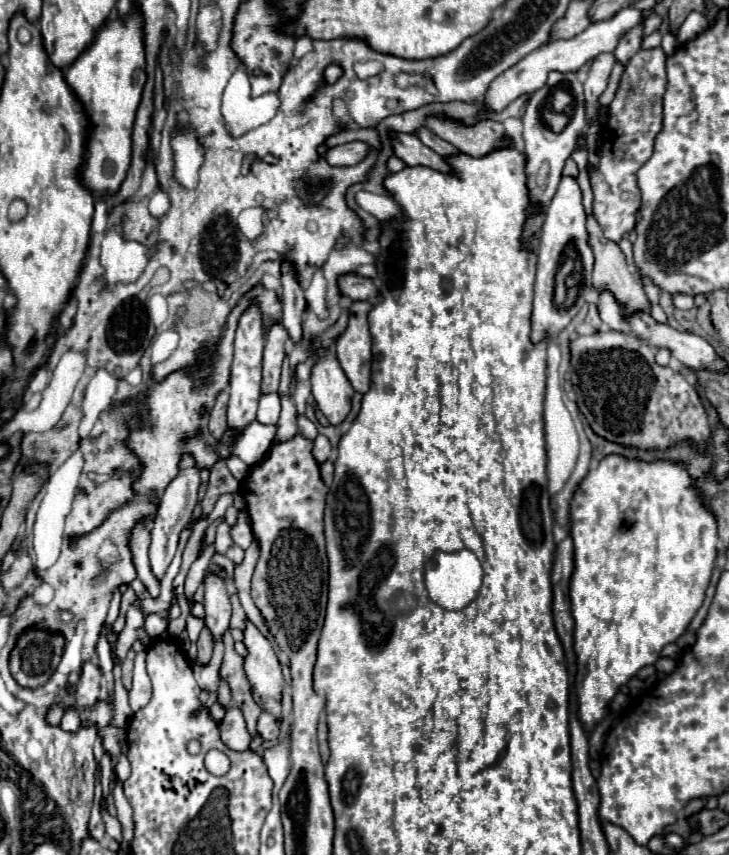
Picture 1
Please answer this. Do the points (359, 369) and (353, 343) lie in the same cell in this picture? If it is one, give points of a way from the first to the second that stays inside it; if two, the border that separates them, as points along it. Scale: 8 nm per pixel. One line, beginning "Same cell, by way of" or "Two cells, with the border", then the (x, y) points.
Same cell, by way of (355, 357)

